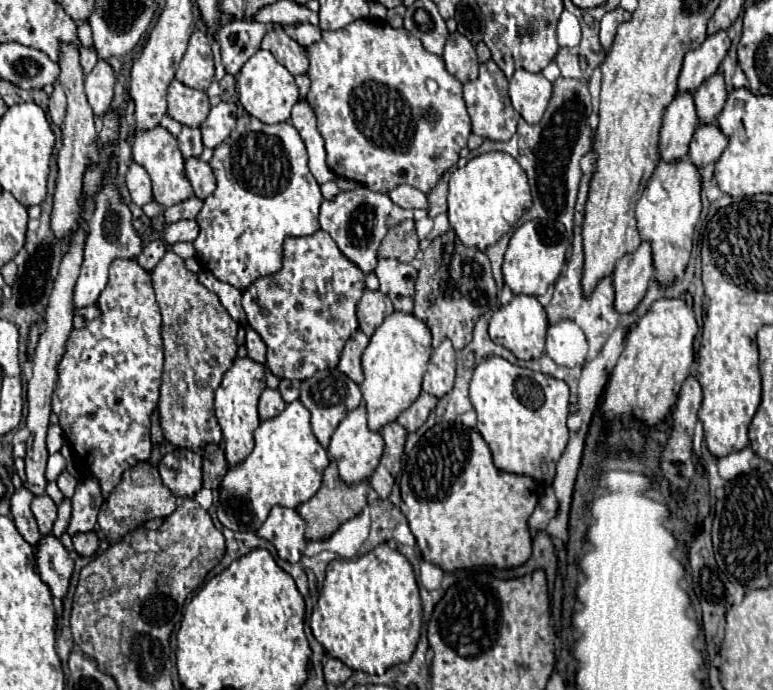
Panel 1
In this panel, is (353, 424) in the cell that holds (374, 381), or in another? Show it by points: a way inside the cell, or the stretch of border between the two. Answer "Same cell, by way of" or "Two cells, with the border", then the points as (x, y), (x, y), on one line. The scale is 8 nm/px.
Two cells, with the border (362, 403), (364, 403), (364, 405), (366, 406), (368, 412), (369, 428), (371, 428), (371, 430), (381, 431)

